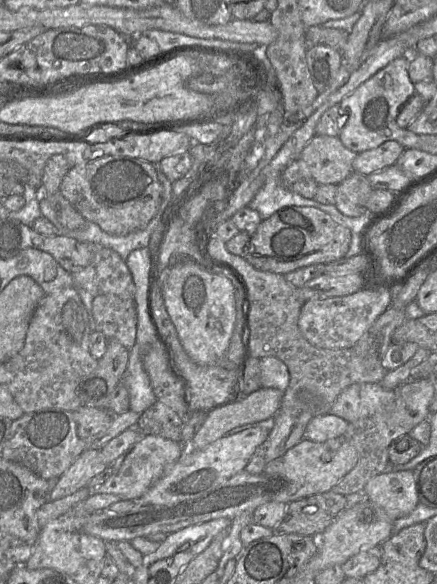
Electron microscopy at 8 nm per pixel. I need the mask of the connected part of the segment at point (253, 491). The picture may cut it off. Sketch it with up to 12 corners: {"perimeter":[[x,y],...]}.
{"perimeter":[[344,437],[301,440],[279,471],[242,470],[175,505],[91,513],[105,542],[233,520],[331,489],[356,465]]}

